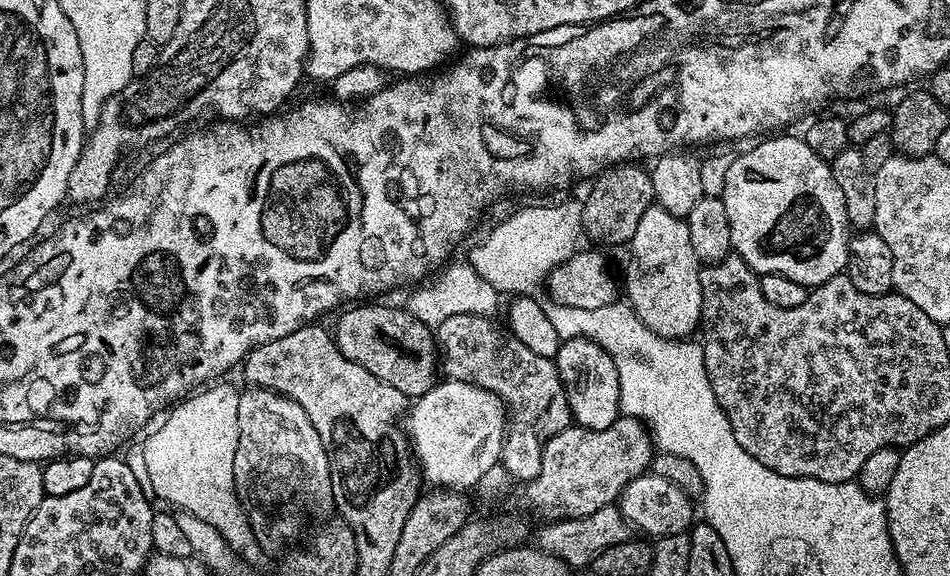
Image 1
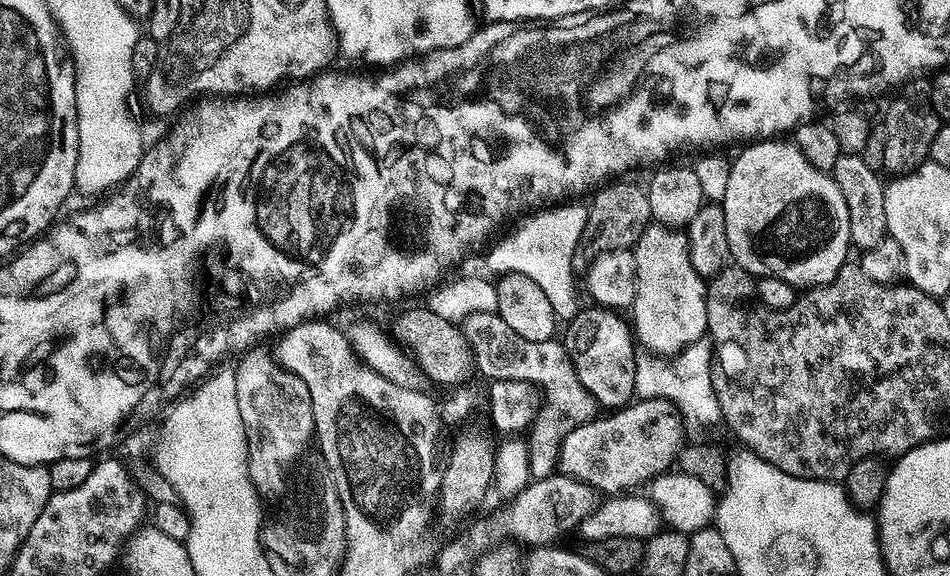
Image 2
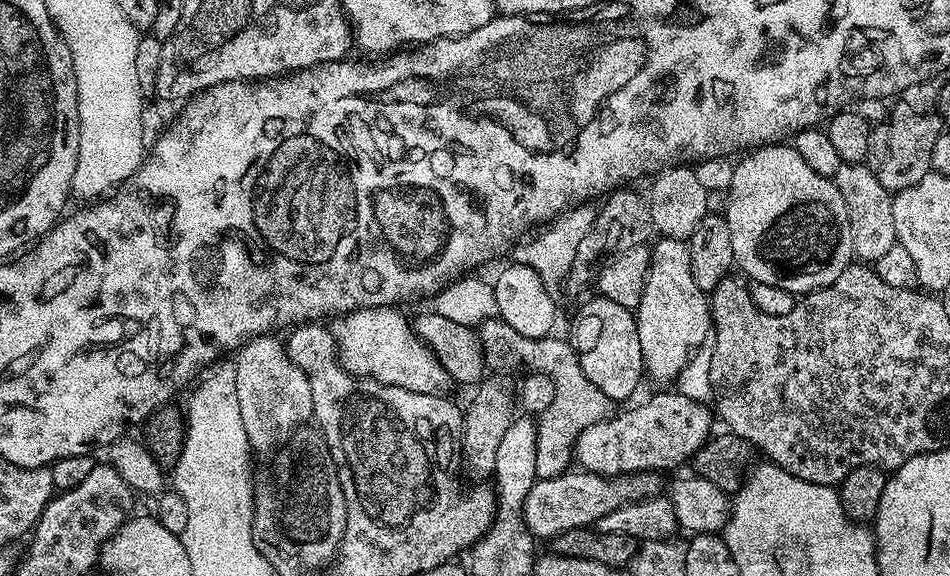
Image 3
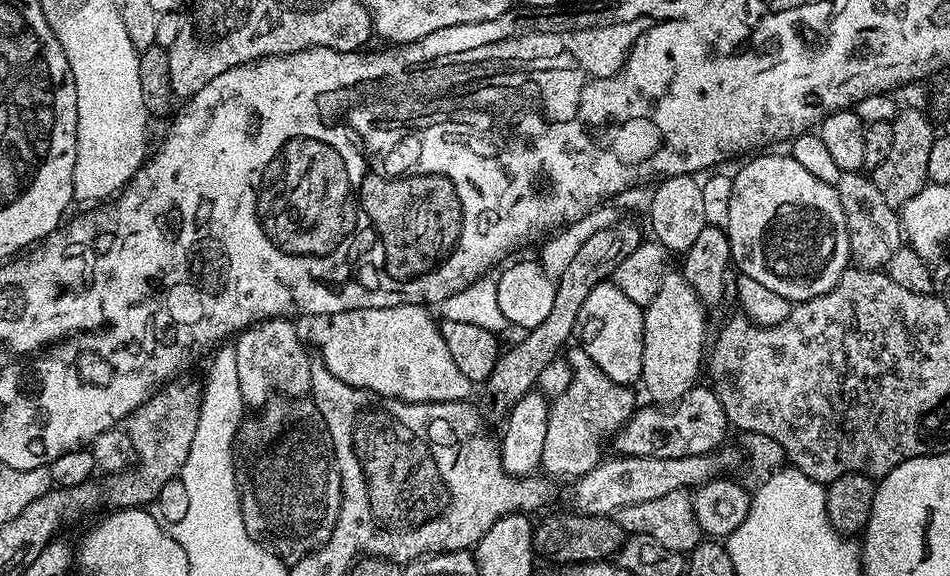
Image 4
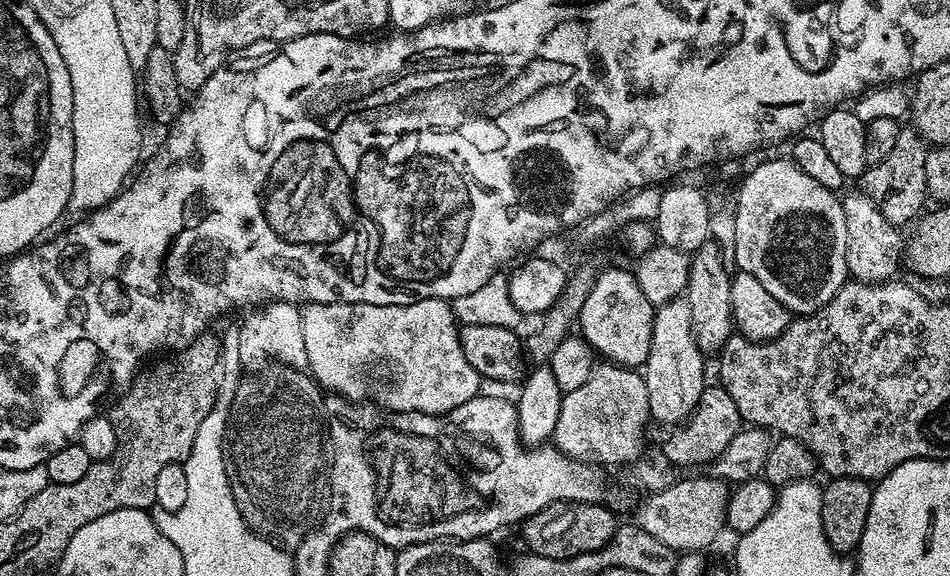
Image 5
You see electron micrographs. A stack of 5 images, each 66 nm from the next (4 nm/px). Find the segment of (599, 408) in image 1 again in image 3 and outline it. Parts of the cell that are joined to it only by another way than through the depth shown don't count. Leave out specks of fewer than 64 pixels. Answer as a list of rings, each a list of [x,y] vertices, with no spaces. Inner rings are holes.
[[[596,294],[576,312],[572,320],[570,343],[582,366],[582,374],[613,402],[631,401],[640,379],[645,379],[646,369],[638,342],[638,330],[633,309]]]

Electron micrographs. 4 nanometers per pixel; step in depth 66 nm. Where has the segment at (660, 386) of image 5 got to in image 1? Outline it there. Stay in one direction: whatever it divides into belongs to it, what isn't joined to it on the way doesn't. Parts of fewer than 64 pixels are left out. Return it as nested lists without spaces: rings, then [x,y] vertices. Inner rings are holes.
[[[659,206],[650,207],[639,219],[630,247],[628,273],[624,284],[622,280],[622,288],[628,291],[626,300],[637,318],[667,340],[691,337],[695,328],[697,331],[702,314],[702,265],[690,242],[687,219]]]

